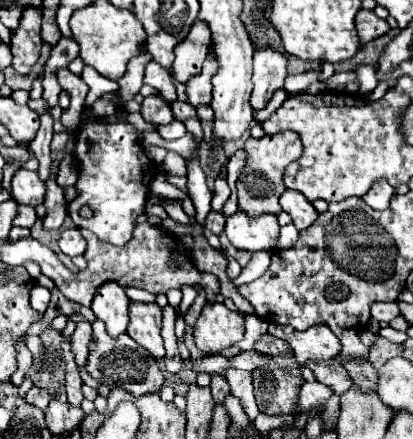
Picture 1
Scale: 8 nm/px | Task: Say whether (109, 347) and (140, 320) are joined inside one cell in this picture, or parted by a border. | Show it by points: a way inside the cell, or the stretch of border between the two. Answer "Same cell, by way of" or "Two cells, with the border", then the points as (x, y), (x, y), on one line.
Two cells, with the border (126, 333), (135, 342), (143, 346), (144, 349), (147, 349), (153, 358), (160, 361)

